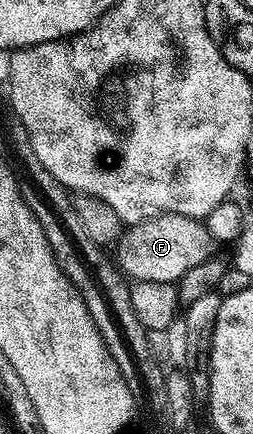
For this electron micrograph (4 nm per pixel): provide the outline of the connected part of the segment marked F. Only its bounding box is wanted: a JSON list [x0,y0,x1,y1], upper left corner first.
[117,213,211,284]

